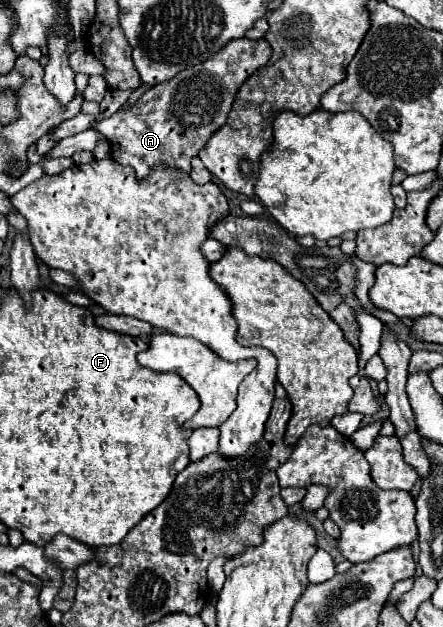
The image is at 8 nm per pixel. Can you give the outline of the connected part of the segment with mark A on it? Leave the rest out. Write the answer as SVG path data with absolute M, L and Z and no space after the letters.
M243 37L229 41L207 61L177 73L171 81L151 87L131 109L121 107L113 117L95 123L93 129L109 139L111 157L121 165L133 167L139 181L159 165L189 173L191 159L225 125L239 87L259 67L267 65L269 57L271 45L265 39L251 41Z

